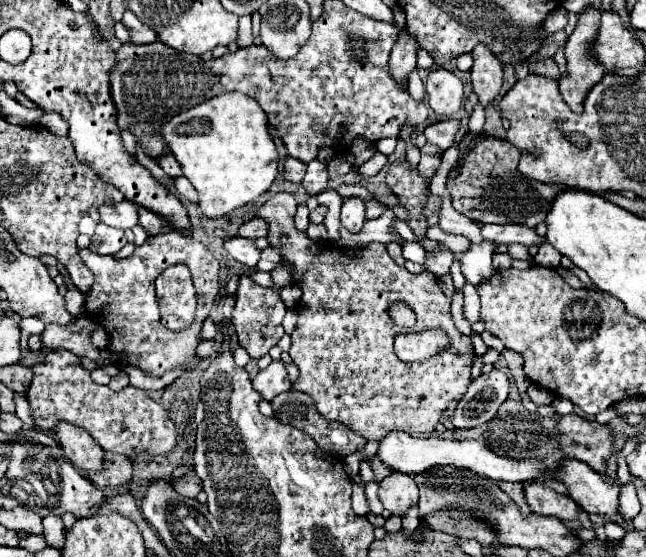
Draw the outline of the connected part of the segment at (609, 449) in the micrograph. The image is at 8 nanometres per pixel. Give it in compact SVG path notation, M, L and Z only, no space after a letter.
M569 413L559 419L559 431L565 455L585 461L601 475L605 473L605 463L613 455L613 437L607 427Z

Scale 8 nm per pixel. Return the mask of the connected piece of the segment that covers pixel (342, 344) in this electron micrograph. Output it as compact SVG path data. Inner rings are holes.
M275 193L257 211L257 215L269 223L269 235L267 235L269 243L281 249L283 259L295 267L293 279L303 289L303 297L297 305L299 321L295 331L291 333L291 349L289 349L289 355L301 373L293 389L307 393L315 401L323 417L347 425L367 441L383 439L391 431L405 431L409 435L433 433L437 423L441 423L443 419L451 421L451 413L455 411L457 401L465 395L471 383L473 347L471 347L471 339L457 331L449 311L451 299L439 289L437 277L429 271L415 275L409 273L405 267L399 267L389 257L387 247L383 243L369 243L365 249L359 251L357 259L349 259L333 243L311 241L305 233L297 231L293 225L295 211L297 211L297 203L295 197L289 193ZM395 299L403 299L415 309L417 319L412 328L399 329L391 321L387 309ZM434 327L441 327L451 339L447 351L441 351L439 355L423 363L403 363L395 355L393 341L399 333L419 333Z

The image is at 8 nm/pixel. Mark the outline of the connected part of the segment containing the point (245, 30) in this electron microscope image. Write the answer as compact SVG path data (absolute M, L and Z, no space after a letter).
M244 15L239 18L238 39L239 48L249 47L254 43L252 34L252 19L250 15Z

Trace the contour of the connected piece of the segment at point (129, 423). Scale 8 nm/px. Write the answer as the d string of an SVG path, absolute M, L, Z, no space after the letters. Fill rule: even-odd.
M32 335L28 345L39 357L33 367L31 387L27 389L27 401L37 429L53 431L59 421L67 421L89 431L89 435L103 451L121 453L127 457L141 453L165 455L175 447L175 423L171 421L169 413L147 395L147 391L129 385L115 393L107 385L95 383L90 377L90 371L81 367L81 357L73 355L71 351L55 349L45 355L40 335Z

